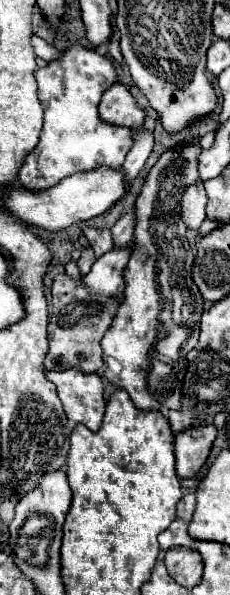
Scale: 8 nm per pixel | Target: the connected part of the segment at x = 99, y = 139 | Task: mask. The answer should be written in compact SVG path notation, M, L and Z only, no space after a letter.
M75 44L65 50L61 60L53 60L45 68L39 68L35 78L39 84L39 102L45 110L45 122L41 140L33 150L35 158L27 158L19 170L19 182L23 188L47 190L75 172L95 170L99 166L123 166L133 142L131 130L111 126L97 114L97 104L103 92L115 84L117 78L113 64L99 52Z

